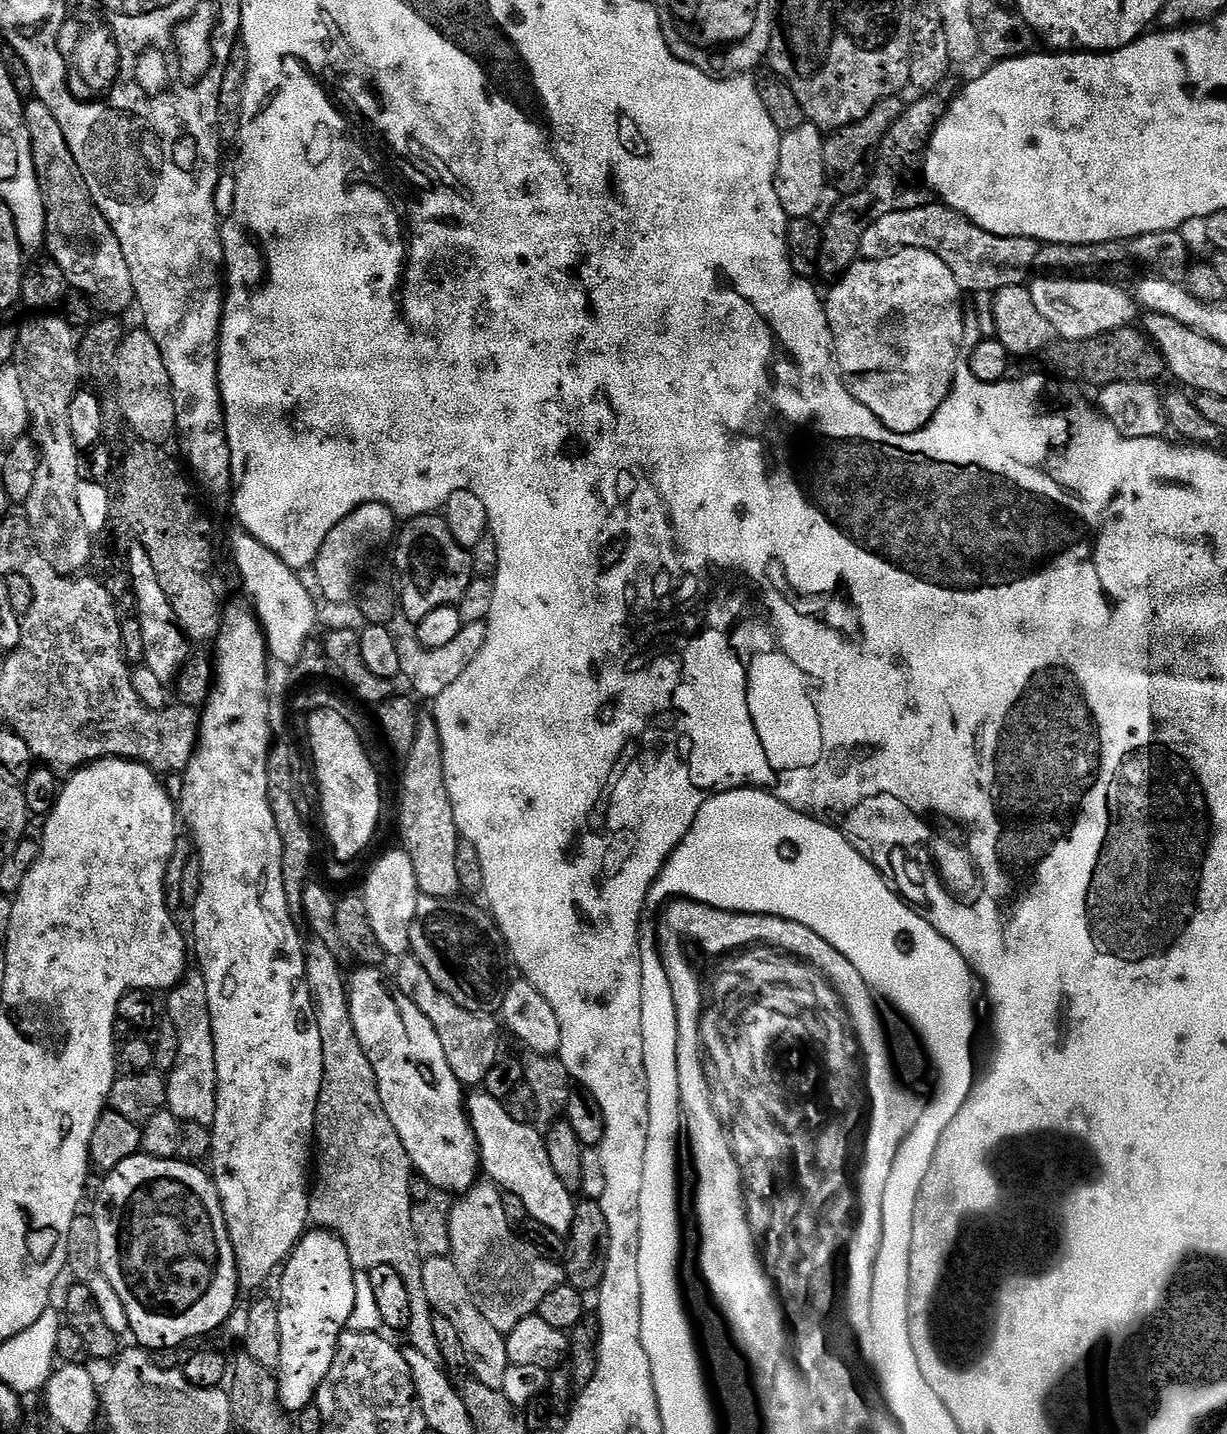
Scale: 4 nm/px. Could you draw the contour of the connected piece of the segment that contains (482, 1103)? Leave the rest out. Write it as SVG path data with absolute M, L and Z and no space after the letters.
M476 1092L467 1097L466 1111L468 1119L472 1121L472 1132L476 1136L476 1145L480 1148L480 1163L483 1171L488 1172L487 1179L499 1186L505 1193L513 1192L520 1199L520 1204L541 1224L552 1232L557 1232L560 1238L567 1237L572 1231L574 1214L576 1213L577 1201L572 1200L573 1193L568 1191L555 1174L554 1166L550 1164L550 1157L547 1153L545 1137L532 1129L531 1123L523 1124L518 1122L508 1112L503 1103L500 1104L488 1092Z

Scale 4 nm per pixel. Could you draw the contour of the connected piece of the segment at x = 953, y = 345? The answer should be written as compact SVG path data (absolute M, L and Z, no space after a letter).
M901 248L880 260L857 259L855 264L851 264L848 271L843 273L835 281L832 293L826 296L826 311L828 314L828 328L832 331L832 344L834 345L834 359L839 371L846 377L846 383L854 399L866 410L870 410L879 420L886 425L891 432L898 434L914 434L918 430L925 428L932 420L932 415L942 406L942 402L952 389L952 382L956 379L956 369L960 356L960 343L964 340L964 308L960 305L962 289L954 278L950 266L938 258L930 250L921 248Z

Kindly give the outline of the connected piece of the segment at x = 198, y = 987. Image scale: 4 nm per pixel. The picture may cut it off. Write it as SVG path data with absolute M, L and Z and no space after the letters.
M193 974L187 977L186 982L181 982L171 989L176 996L168 992L166 1004L168 1016L176 1027L176 1065L172 1073L167 1073L168 1086L167 1111L174 1113L177 1118L186 1124L198 1122L198 1126L206 1126L211 1129L216 1111L218 1110L218 1098L216 1097L216 1083L218 1082L218 1070L216 1069L216 1051L214 1050L214 1034L212 1033L212 1019L208 1013L208 995L204 989L204 981L199 975Z

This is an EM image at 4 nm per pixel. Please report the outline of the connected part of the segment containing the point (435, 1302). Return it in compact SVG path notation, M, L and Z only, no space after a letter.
M448 1256L427 1257L423 1261L422 1286L426 1290L426 1298L430 1302L435 1313L440 1313L451 1320L462 1344L467 1346L469 1369L475 1379L480 1380L486 1386L502 1389L502 1378L506 1378L508 1369L508 1341L505 1333L476 1332L476 1328L484 1328L484 1318L474 1306L472 1296L463 1278L458 1274L454 1262Z

